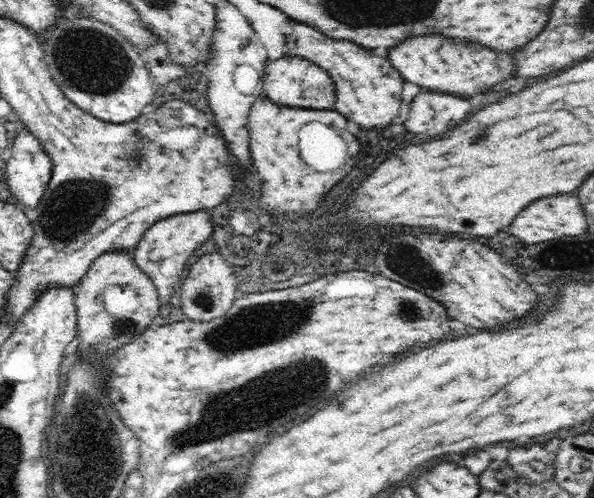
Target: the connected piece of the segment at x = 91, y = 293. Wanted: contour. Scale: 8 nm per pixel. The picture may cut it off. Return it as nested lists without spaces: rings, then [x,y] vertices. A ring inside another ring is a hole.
[[[103,252],[101,256],[97,256],[76,287],[75,304],[80,352],[87,352],[93,348],[103,354],[113,354],[121,346],[133,342],[139,334],[143,334],[153,325],[153,318],[159,314],[158,296],[159,293],[153,281],[136,265],[131,252]]]

